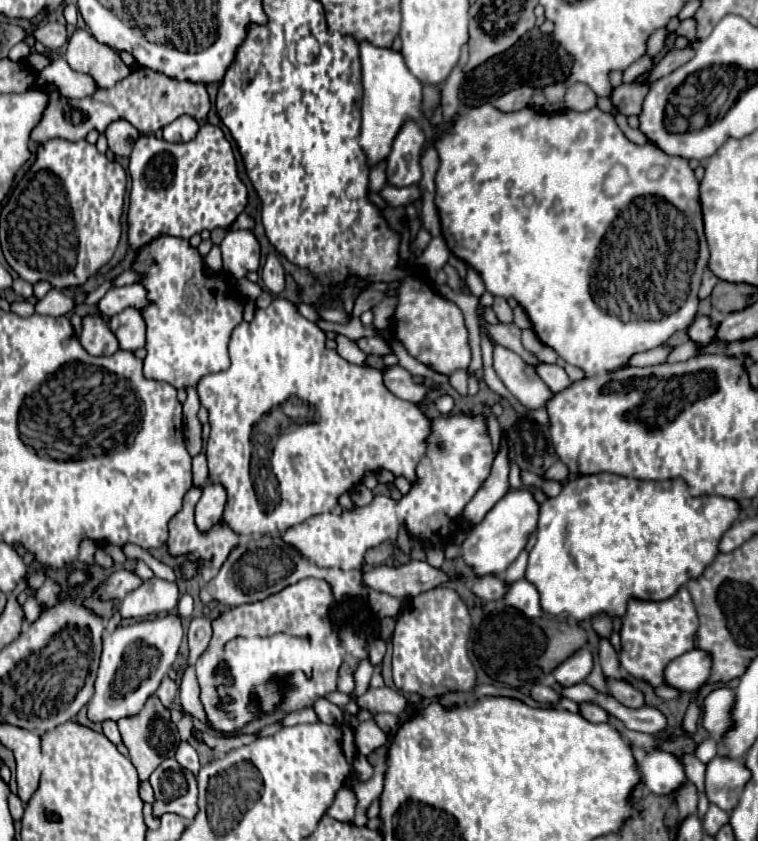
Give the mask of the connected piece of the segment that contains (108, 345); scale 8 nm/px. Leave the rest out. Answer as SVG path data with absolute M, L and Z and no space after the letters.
M100 313L82 317L80 343L90 355L112 355L120 349L116 335L108 329L108 321Z

